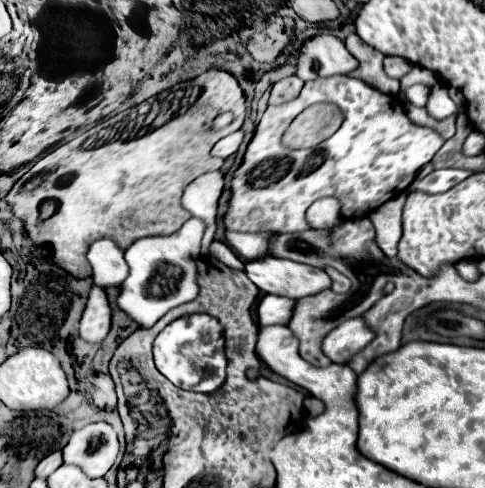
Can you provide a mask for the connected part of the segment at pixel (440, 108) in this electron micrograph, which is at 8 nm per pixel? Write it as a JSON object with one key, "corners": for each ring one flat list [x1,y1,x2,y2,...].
{"corners":[[436,84,436,86,432,88,432,94,430,94,430,98,428,98,426,108,428,108,428,114,430,114,432,118,436,118,436,120,444,120,444,118,448,118,448,116,460,114,458,106,456,106,454,100,448,96,448,90,446,90,444,86,440,86,440,84]]}

